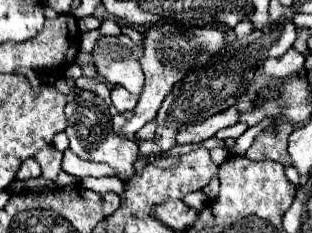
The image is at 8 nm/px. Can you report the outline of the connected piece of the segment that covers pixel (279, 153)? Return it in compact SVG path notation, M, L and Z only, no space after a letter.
M278 123L276 125L278 131L272 129L264 129L252 143L252 147L246 151L246 157L250 157L252 161L278 161L284 167L292 165L290 163L290 155L286 151L286 139L288 135L296 129L296 125L292 123Z

